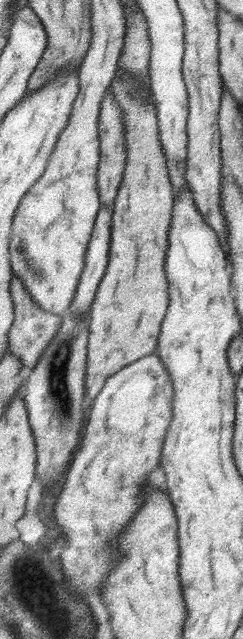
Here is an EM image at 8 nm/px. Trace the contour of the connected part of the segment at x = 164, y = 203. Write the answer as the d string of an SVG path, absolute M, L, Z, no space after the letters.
M120 66L112 78L109 91L114 94L124 114L126 126L126 167L121 181L116 201L114 202L113 217L111 218L111 244L107 271L103 275L95 298L90 306L88 351L86 358L86 377L84 398L91 404L102 390L107 378L119 369L143 359L155 352L166 310L168 309L169 283L165 271L165 259L168 249L169 226L172 221L173 200L175 194L167 172L167 157L164 155L159 135L156 105L151 94L131 98L131 93L138 91L140 82L130 78L133 74L124 72Z

